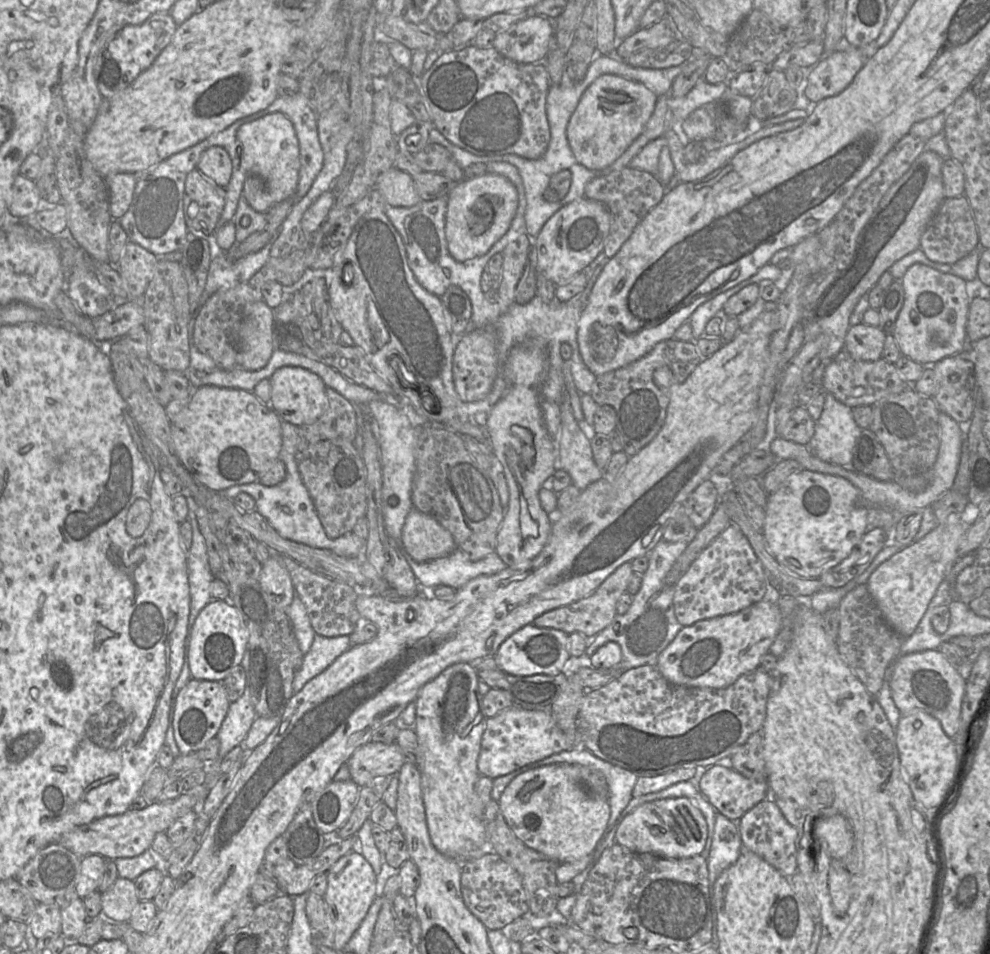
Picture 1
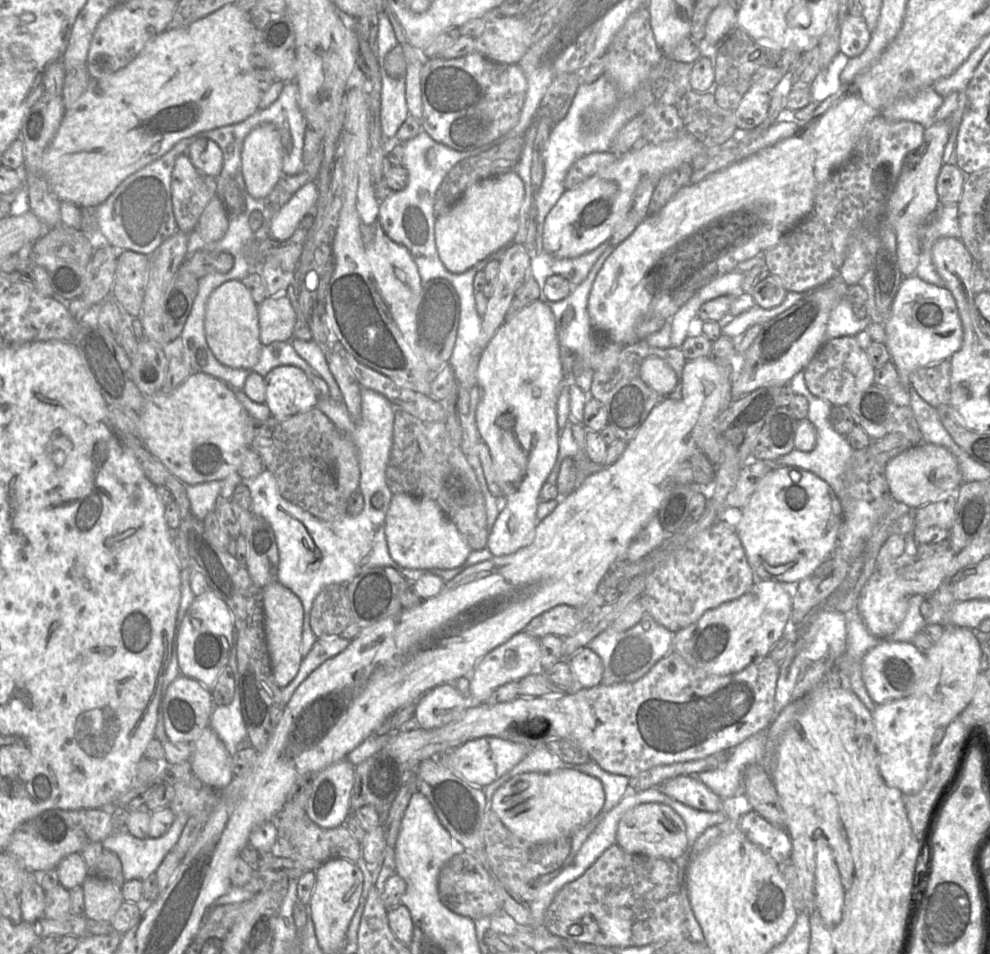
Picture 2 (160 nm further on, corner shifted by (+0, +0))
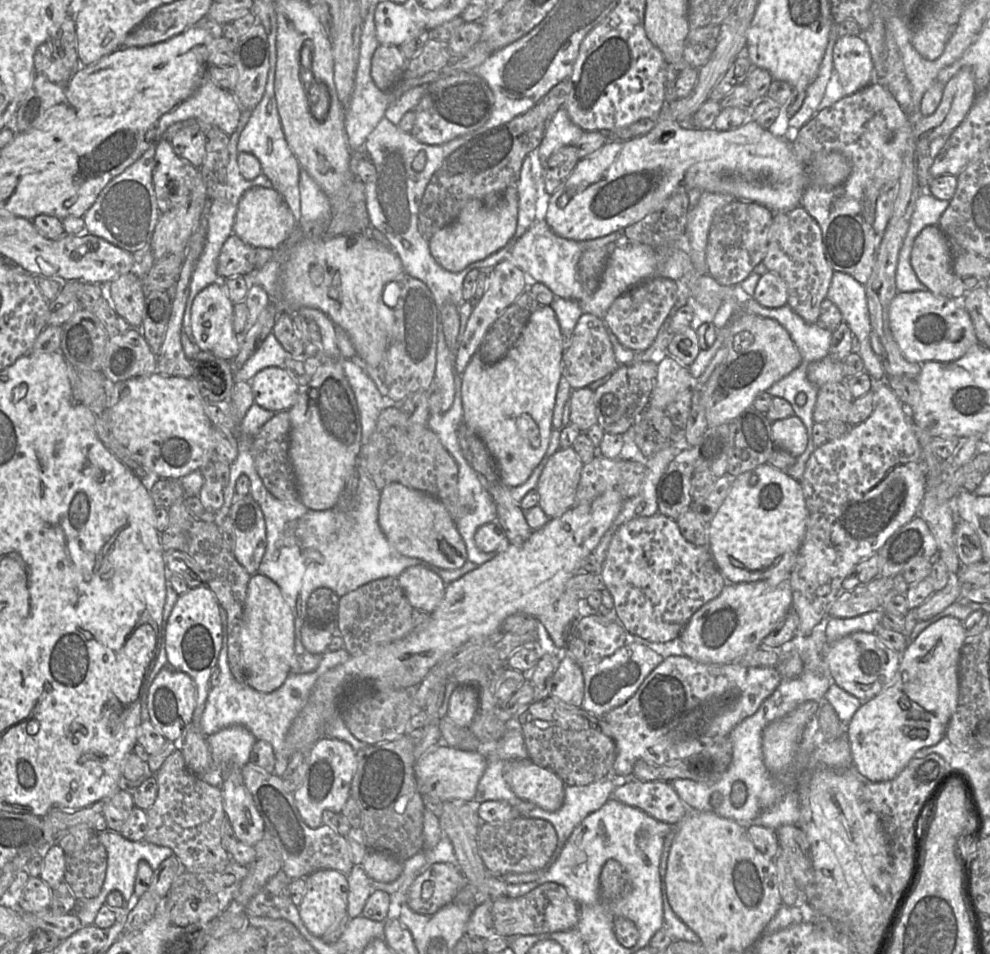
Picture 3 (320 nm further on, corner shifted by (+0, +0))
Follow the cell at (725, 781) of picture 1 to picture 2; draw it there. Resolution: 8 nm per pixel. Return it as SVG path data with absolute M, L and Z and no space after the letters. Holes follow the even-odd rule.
M678 776L668 779L660 786L662 791L689 807L707 812L723 808L723 799L710 790L697 776Z

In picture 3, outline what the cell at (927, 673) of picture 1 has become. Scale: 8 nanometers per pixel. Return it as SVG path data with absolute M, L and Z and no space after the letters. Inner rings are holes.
M854 632L834 643L826 651L826 662L832 682L866 702L892 682L900 663L901 653L888 647L875 633Z

